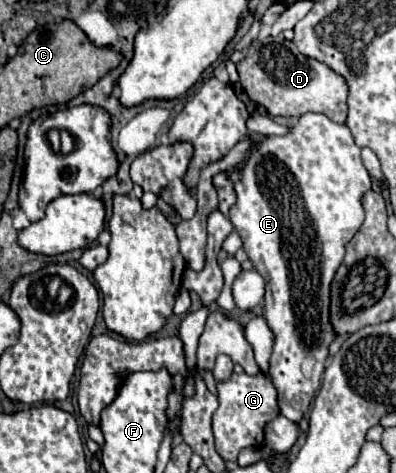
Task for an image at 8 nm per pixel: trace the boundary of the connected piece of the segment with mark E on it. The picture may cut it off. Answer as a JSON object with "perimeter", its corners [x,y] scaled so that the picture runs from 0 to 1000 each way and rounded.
{"perimeter":[[[765,239],[755,247],[750,264],[740,264],[730,281],[720,281],[720,285],[669,285],[669,290],[639,298],[639,311],[629,319],[629,336],[609,353],[593,353],[583,366],[573,366],[573,374],[588,387],[588,400],[593,400],[593,412],[598,412],[593,433],[578,442],[578,463],[583,463],[593,488],[604,493],[609,510],[614,510],[614,526],[619,526],[629,552],[639,556],[639,569],[669,590],[669,658],[664,658],[664,666],[679,679],[684,700],[694,704],[694,734],[689,734],[689,751],[684,751],[684,780],[679,780],[674,793],[679,793],[679,801],[689,805],[689,814],[694,814],[694,822],[705,831],[699,848],[705,848],[710,877],[720,877],[725,886],[755,894],[760,882],[765,882],[765,873],[780,865],[795,831],[811,818],[811,797],[816,797],[821,767],[826,767],[826,755],[831,755],[831,729],[851,712],[851,704],[846,704],[846,696],[841,696],[841,687],[831,679],[836,594],[846,586],[851,564],[866,556],[876,514],[896,501],[896,493],[907,488],[907,480],[912,480],[912,471],[922,463],[922,446],[917,446],[912,421],[937,400],[937,370],[927,366],[927,357],[912,345],[912,315],[896,307],[881,268],[836,256],[816,239]]]}

